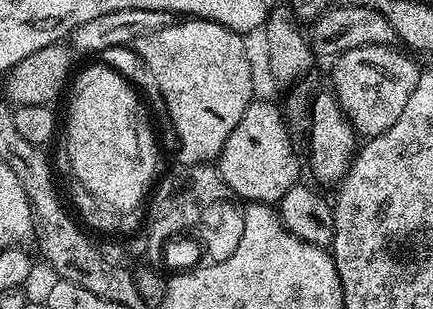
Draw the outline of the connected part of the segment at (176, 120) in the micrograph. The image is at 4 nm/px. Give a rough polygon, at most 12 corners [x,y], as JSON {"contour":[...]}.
{"contour":[[183,19],[134,40],[183,161],[217,161],[255,95],[245,39]]}

